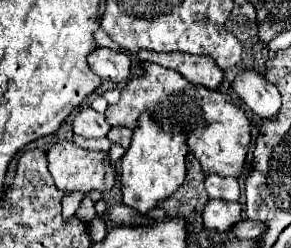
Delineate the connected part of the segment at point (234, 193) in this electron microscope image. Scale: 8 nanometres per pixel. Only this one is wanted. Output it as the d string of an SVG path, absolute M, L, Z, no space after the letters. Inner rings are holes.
M206 176L206 192L210 198L220 198L220 200L230 200L238 202L240 200L240 186L236 178L222 178L222 176Z

